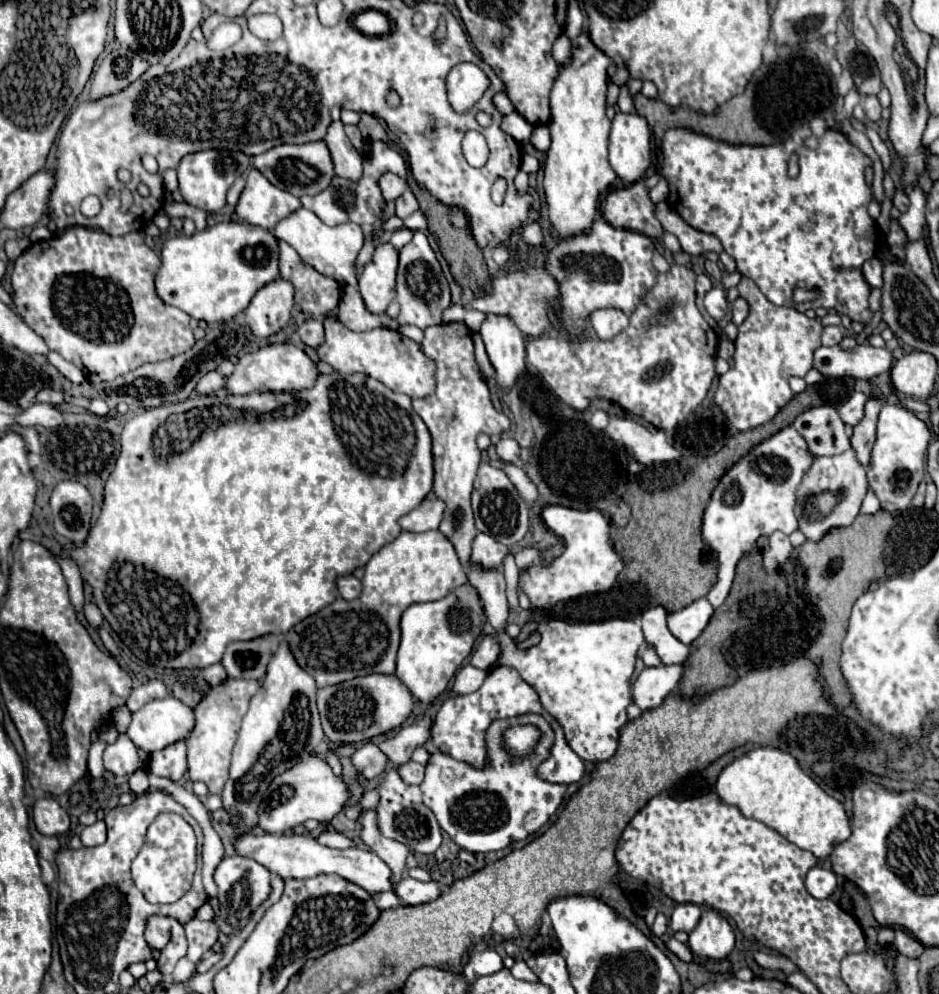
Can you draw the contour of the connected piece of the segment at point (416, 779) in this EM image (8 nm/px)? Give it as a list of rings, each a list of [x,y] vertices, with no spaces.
[[[409,761],[409,763],[405,763],[403,767],[399,767],[399,775],[401,775],[401,779],[405,781],[405,783],[409,783],[409,785],[419,785],[421,781],[423,781],[423,765],[419,765],[419,763],[415,763],[415,761]]]

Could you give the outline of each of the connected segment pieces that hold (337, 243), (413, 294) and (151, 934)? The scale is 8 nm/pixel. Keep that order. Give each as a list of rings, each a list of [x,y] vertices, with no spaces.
[[[301,207],[293,215],[289,215],[287,219],[279,221],[279,225],[275,227],[273,233],[275,233],[277,239],[289,243],[299,253],[303,263],[311,265],[321,275],[327,275],[327,277],[335,279],[337,283],[345,283],[345,285],[357,283],[355,261],[357,261],[357,255],[363,247],[363,231],[361,231],[359,225],[343,223],[343,225],[337,225],[337,227],[329,227],[313,211]]]
[[[415,231],[413,241],[399,251],[399,269],[397,269],[397,299],[401,303],[401,313],[395,319],[397,325],[415,325],[427,329],[431,325],[443,323],[443,311],[451,305],[449,283],[441,271],[441,265],[425,237],[425,233]]]
[[[151,917],[145,929],[145,939],[151,945],[157,969],[163,975],[171,975],[175,963],[187,953],[183,925],[169,917]]]

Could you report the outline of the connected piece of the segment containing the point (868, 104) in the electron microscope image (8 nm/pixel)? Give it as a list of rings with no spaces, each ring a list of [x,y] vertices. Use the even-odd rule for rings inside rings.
[[[867,95],[863,99],[863,109],[865,109],[865,115],[869,121],[879,121],[881,117],[881,103],[877,99],[877,95]]]

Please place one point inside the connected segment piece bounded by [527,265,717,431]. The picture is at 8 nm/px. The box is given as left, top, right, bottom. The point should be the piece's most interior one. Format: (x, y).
(659, 367)

